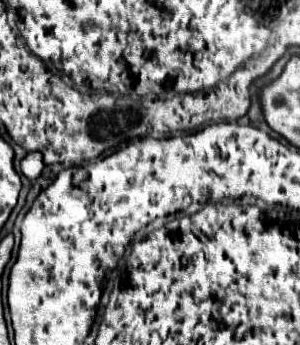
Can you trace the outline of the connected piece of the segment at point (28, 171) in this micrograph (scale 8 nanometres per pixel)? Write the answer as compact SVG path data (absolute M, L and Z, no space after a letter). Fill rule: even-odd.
M28 153L28 155L20 161L20 173L22 173L24 177L28 177L30 181L40 175L42 167L44 167L44 163L42 163L42 155L40 155L40 153Z

